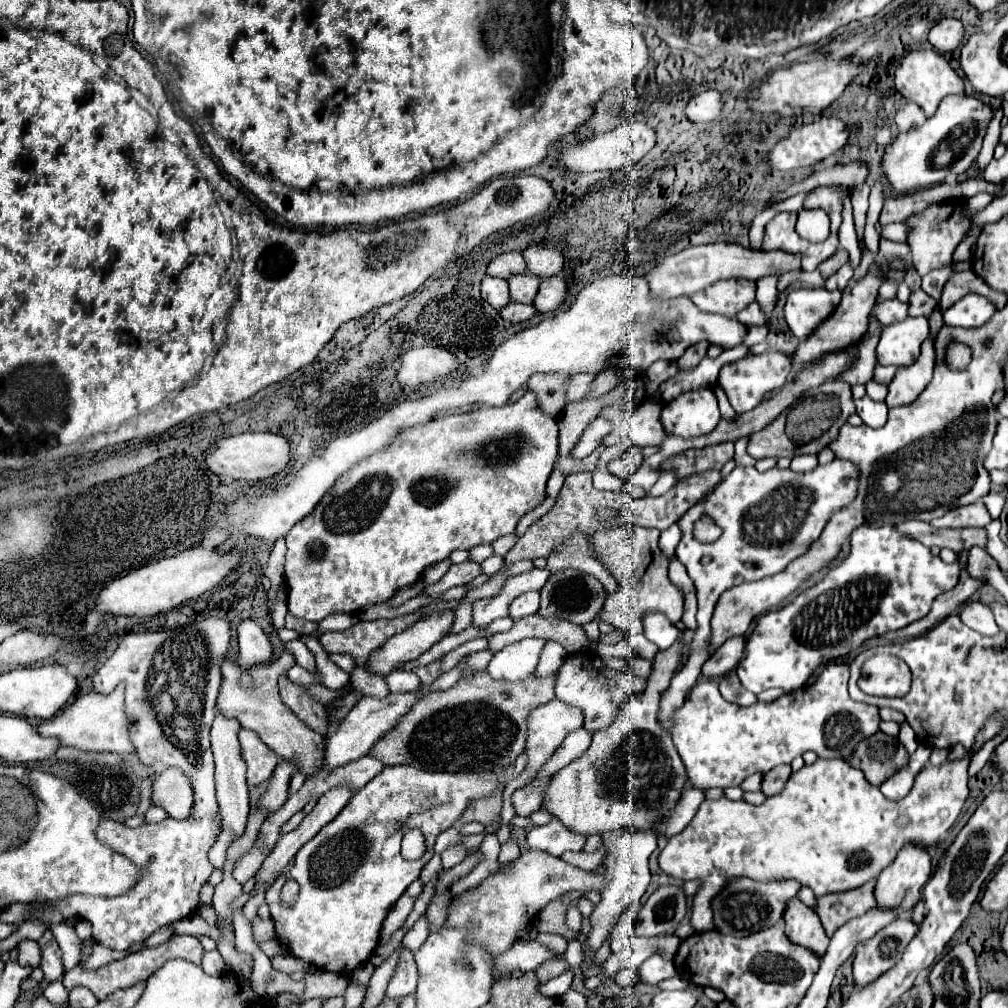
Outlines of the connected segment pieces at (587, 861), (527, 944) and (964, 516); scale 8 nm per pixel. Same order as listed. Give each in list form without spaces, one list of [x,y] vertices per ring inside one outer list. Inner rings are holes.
[[[599,846],[599,848],[597,848],[595,852],[591,852],[591,854],[579,850],[579,852],[565,852],[561,858],[563,858],[565,862],[577,866],[577,868],[583,868],[583,870],[595,870],[595,868],[603,862],[605,854],[607,854],[607,852],[605,852],[605,846]]]
[[[517,940],[507,952],[493,956],[493,972],[499,976],[509,976],[513,970],[531,972],[541,962],[555,958],[545,946],[535,940]]]
[[[983,502],[953,508],[953,512],[947,512],[943,518],[931,520],[931,524],[937,528],[985,528],[989,522],[991,516]]]

